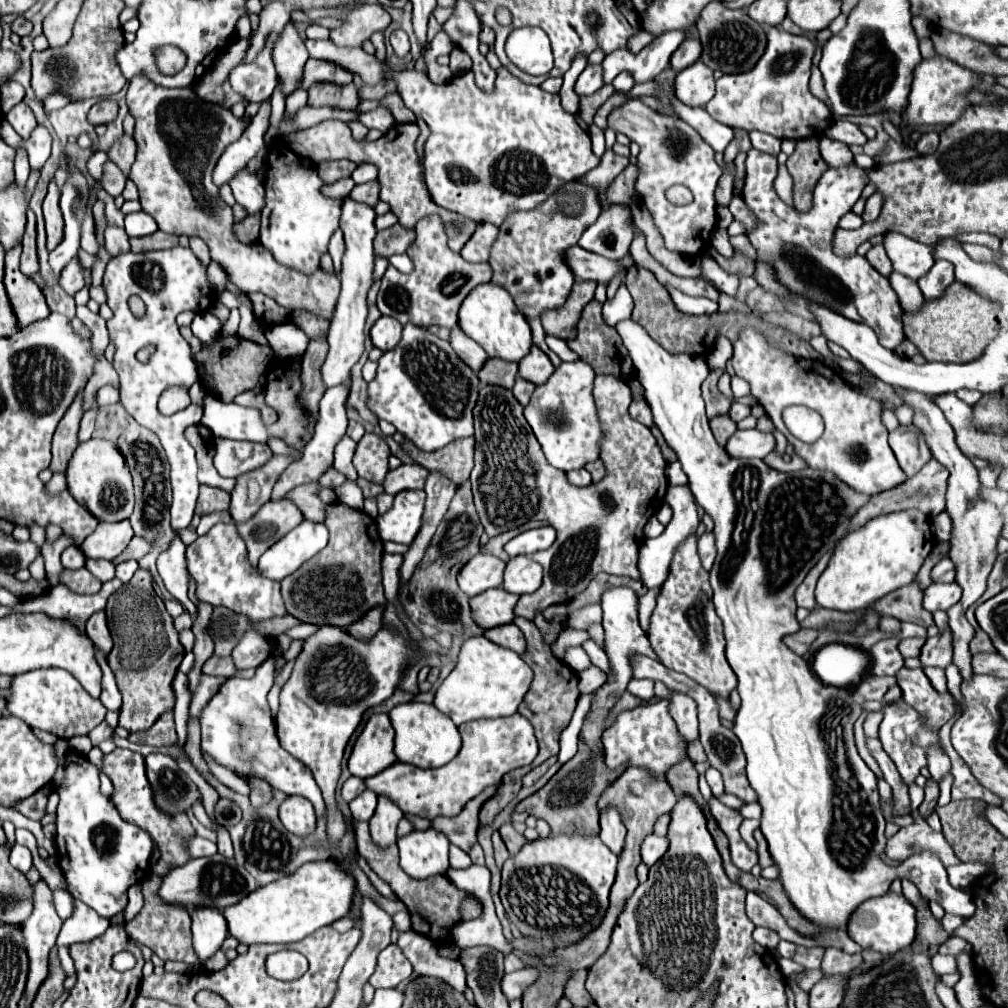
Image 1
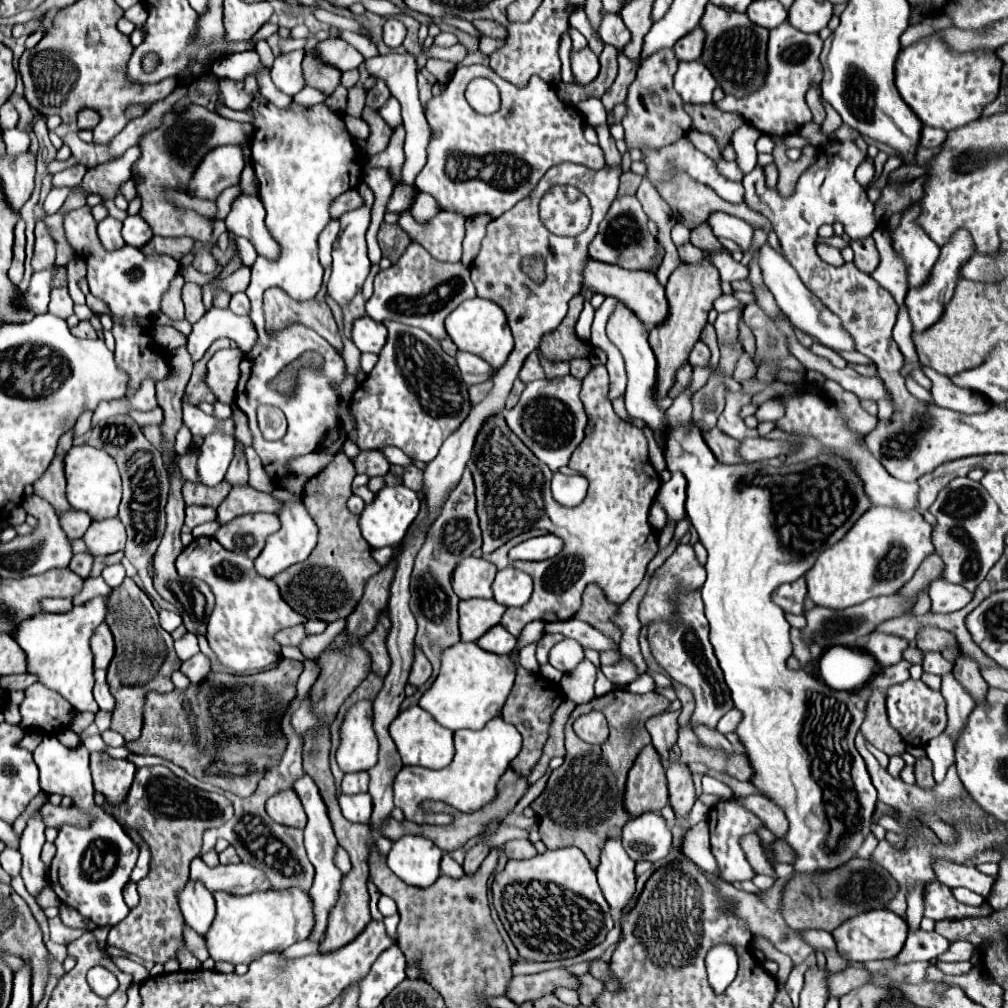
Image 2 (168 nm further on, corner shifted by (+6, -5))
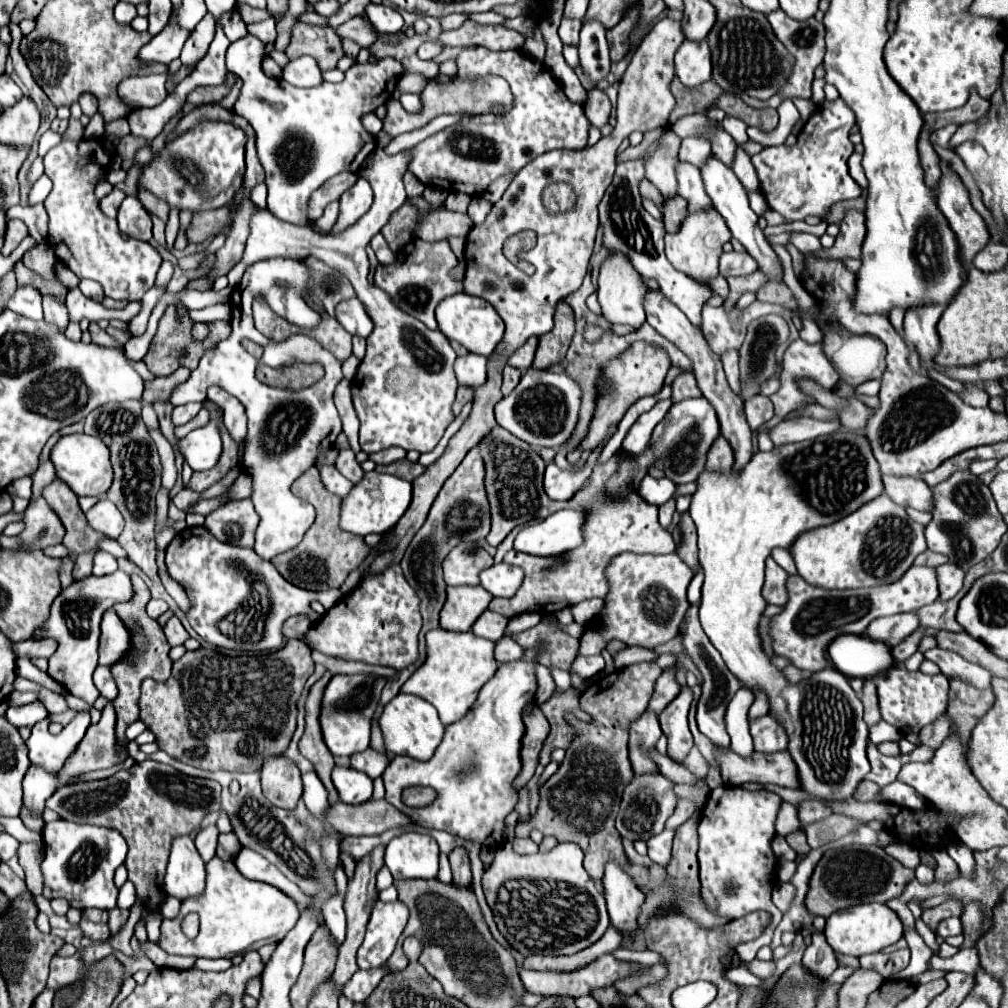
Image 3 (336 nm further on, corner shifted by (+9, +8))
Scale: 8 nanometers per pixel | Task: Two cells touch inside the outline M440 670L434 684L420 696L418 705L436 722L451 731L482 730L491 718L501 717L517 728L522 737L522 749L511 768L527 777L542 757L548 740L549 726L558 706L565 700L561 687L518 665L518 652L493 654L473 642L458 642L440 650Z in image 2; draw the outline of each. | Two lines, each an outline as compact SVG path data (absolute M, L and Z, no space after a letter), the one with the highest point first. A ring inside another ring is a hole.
M458 642L440 650L440 670L434 684L420 696L418 705L436 722L451 731L482 730L491 718L501 715L515 681L514 653L493 654L473 642Z
M514 652L513 661L516 663L515 681L512 685L511 694L508 695L507 701L502 707L501 717L505 722L515 726L521 734L522 749L512 761L511 768L520 773L521 777L527 777L542 757L543 748L548 740L552 716L565 700L565 695L557 683L546 680L539 673L532 674L518 665L518 652Z

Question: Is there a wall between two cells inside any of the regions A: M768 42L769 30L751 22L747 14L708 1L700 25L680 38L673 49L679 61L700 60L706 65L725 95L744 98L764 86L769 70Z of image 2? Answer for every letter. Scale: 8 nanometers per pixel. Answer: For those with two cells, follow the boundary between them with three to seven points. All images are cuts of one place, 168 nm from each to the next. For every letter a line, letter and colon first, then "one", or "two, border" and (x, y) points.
A: two, border (698, 25), (704, 32), (704, 41), (699, 59)

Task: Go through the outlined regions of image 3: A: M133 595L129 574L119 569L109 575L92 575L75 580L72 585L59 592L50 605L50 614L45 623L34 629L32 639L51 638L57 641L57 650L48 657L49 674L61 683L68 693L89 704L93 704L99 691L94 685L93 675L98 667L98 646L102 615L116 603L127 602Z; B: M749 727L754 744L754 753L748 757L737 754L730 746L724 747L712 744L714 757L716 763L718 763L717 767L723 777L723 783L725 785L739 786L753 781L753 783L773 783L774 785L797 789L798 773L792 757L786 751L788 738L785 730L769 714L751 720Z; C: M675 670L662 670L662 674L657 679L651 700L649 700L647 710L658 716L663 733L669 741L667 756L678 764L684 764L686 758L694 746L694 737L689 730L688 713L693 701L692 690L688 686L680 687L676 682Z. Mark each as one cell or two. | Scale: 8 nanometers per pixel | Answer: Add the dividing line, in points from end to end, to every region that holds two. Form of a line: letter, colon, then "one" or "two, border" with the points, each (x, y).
A: one
B: two, border (785, 750), (777, 750), (775, 752), (754, 751)
C: two, border (682, 688), (670, 702), (658, 716)

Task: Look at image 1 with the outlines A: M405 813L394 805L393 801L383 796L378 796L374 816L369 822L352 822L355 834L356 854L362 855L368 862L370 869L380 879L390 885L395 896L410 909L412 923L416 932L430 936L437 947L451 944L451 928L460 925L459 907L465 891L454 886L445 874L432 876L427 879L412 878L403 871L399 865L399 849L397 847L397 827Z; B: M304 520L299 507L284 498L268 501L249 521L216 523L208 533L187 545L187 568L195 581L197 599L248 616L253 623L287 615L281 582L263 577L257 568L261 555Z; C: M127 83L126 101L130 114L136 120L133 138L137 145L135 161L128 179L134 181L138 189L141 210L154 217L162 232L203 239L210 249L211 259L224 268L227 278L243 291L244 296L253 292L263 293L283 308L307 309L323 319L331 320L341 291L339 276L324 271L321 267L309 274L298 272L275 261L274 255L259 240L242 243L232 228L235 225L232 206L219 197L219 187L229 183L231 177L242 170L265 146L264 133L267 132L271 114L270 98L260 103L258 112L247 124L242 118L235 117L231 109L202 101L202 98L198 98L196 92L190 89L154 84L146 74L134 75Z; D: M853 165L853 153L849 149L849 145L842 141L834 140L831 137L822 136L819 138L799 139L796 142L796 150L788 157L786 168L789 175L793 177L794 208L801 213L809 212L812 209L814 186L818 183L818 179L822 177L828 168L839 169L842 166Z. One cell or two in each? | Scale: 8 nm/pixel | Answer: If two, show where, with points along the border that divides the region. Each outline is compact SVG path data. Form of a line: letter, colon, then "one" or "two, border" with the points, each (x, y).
A: two, border (369, 822), (368, 831), (370, 837), (379, 847), (383, 848), (393, 843), (396, 844)
B: two, border (237, 523), (236, 529), (244, 542), (247, 561), (256, 568)
C: two, border (247, 124), (235, 141), (218, 157), (212, 171), (212, 181), (218, 187)
D: two, border (818, 138), (817, 146), (820, 156), (828, 167)

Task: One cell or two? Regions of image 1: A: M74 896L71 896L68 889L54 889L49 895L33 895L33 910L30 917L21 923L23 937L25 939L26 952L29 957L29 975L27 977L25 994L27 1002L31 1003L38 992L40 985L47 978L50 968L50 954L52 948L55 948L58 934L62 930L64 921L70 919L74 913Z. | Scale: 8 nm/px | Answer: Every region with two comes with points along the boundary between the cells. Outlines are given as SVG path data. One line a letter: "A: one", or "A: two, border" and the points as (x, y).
A: two, border (49, 894), (55, 912), (62, 922)

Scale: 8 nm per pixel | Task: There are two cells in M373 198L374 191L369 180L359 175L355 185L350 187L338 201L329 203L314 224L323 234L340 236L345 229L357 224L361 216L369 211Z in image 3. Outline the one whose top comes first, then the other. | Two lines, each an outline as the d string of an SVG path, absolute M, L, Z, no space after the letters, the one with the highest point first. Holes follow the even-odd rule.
M358 176L353 187L350 187L338 200L339 216L330 229L330 235L340 236L350 225L357 224L369 211L374 198L374 191L365 177Z
M338 201L331 202L325 207L321 217L314 221L314 224L321 229L323 234L330 233L330 229L337 222L339 216L339 204Z

